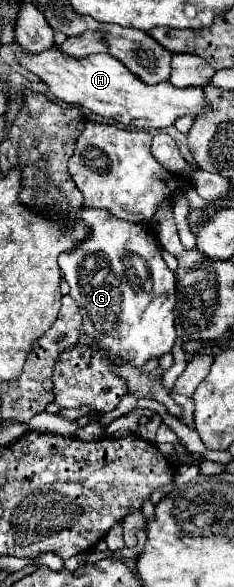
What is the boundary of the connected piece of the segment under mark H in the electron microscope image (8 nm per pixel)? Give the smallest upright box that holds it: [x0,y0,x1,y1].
[16,44,206,128]

